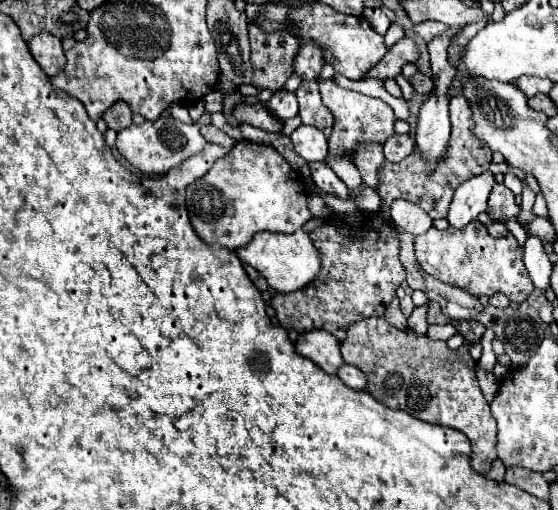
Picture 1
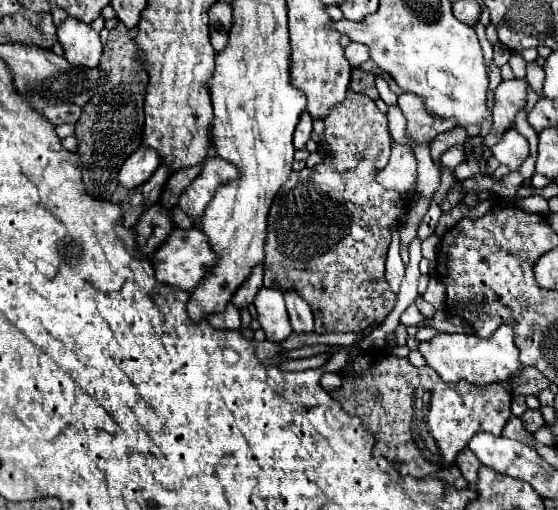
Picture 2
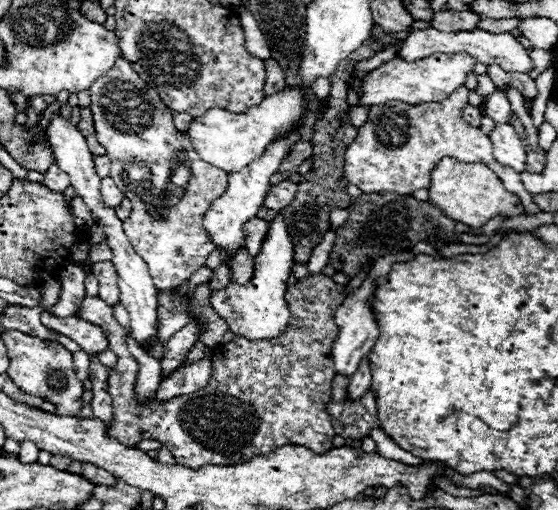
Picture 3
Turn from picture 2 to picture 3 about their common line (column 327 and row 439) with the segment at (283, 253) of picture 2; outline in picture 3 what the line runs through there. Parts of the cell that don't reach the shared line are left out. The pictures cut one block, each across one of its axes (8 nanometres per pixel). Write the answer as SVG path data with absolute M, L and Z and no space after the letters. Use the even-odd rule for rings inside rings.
M314 274L314 276L298 280L286 290L286 302L290 306L292 318L284 334L280 334L274 340L264 340L264 342L248 342L242 336L234 336L232 342L222 344L214 350L212 374L210 374L208 386L202 388L204 390L202 394L198 390L194 394L172 398L164 404L158 404L158 400L152 398L150 404L146 404L144 408L136 406L136 400L134 400L134 382L138 376L138 362L128 352L127 333L124 326L114 318L112 308L104 300L84 298L78 310L78 318L96 322L96 326L100 326L107 333L108 348L118 356L118 362L114 368L110 368L110 378L108 378L108 392L112 396L112 410L114 410L112 428L108 428L108 434L116 438L118 442L124 442L124 446L134 446L140 440L164 442L168 450L172 452L176 464L188 466L192 470L198 470L206 464L236 466L236 464L252 460L254 456L270 454L276 448L286 446L286 444L300 444L300 446L310 448L316 454L328 452L330 448L334 448L332 438L336 436L330 416L326 414L326 404L328 404L330 390L332 390L332 378L336 376L330 348L338 336L334 314L340 302L344 302L344 298L346 298L346 288L336 284L330 276Z

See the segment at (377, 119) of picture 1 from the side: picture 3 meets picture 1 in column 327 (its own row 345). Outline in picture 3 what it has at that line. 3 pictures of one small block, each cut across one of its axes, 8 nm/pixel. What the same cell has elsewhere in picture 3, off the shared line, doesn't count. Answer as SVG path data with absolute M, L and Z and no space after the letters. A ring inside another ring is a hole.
M42 312L40 322L44 322L44 326L48 326L50 330L68 336L82 350L86 350L90 354L104 352L108 348L108 342L106 342L104 332L98 326L90 324L90 322L78 320L76 316L72 316L72 318L56 318L56 316L50 316L50 314Z

